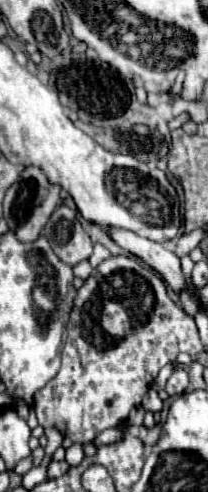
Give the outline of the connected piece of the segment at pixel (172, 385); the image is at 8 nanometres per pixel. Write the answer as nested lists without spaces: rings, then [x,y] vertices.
[[[176,370],[168,378],[164,390],[168,392],[168,396],[180,396],[186,390],[186,386],[188,386],[188,374],[186,374],[186,370]]]

